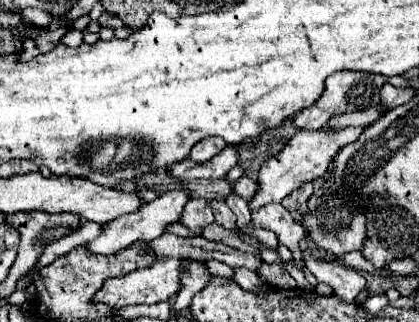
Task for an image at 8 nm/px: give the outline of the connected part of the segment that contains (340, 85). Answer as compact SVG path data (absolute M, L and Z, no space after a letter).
M338 71L338 73L330 75L330 79L326 81L326 91L322 93L322 97L314 105L310 105L310 107L302 109L298 115L294 115L292 123L296 125L296 129L314 131L314 129L324 127L334 115L374 107L380 103L380 91L382 91L384 83L386 83L384 75L370 75L370 73L360 73L360 71Z

